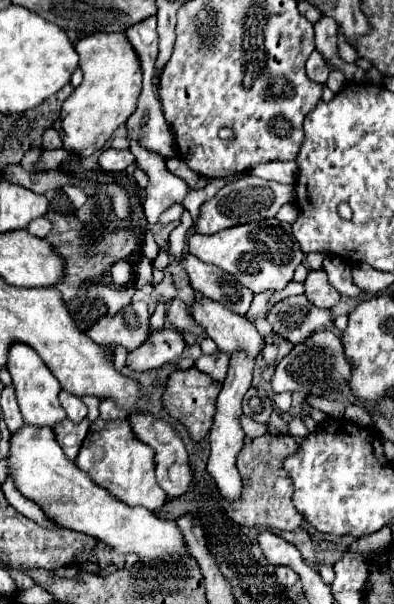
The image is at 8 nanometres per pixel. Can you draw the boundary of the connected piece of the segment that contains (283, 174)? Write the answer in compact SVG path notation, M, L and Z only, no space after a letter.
M295 161L263 163L259 167L253 167L249 173L255 175L255 177L261 177L261 179L273 179L273 181L279 181L279 183L295 183L297 163Z

